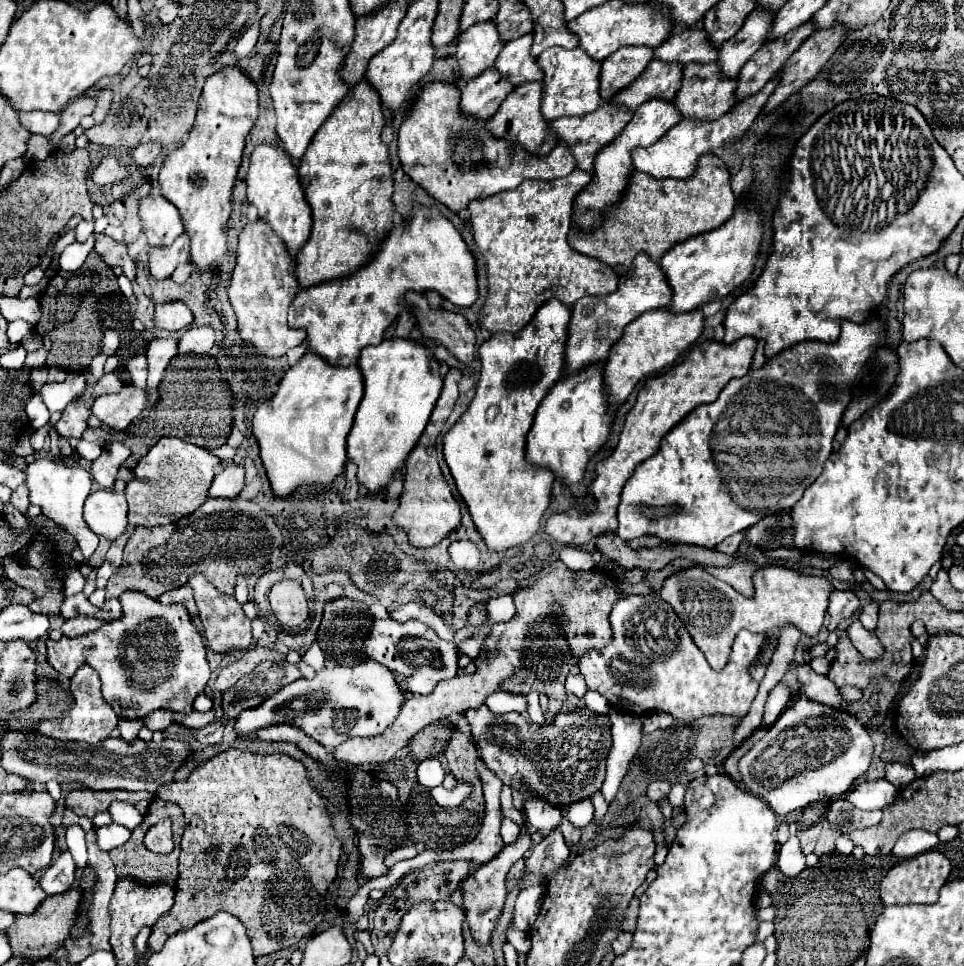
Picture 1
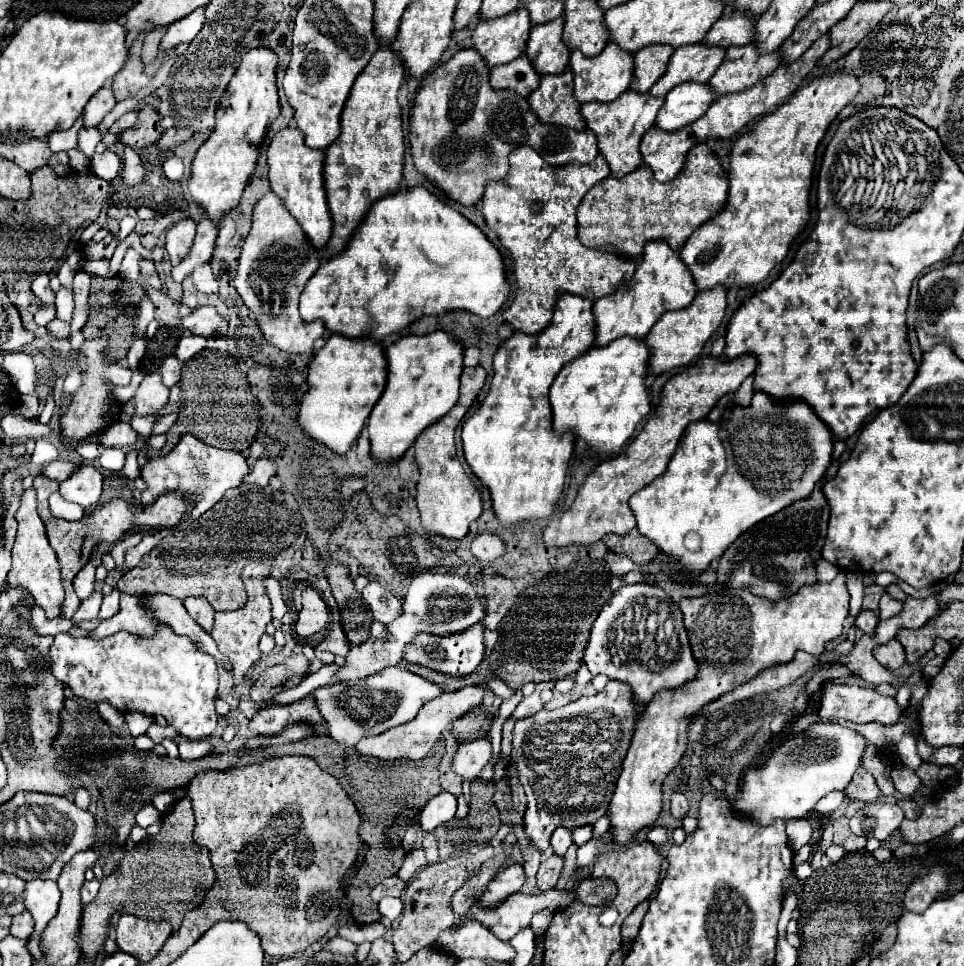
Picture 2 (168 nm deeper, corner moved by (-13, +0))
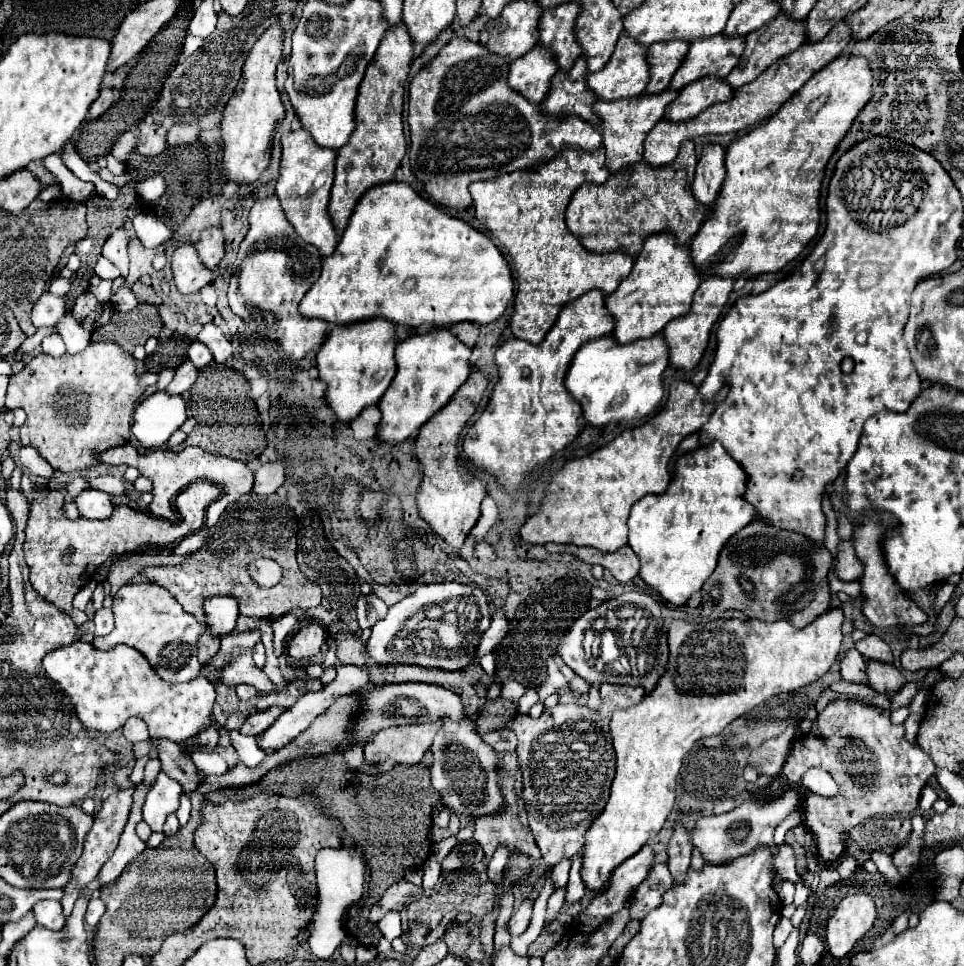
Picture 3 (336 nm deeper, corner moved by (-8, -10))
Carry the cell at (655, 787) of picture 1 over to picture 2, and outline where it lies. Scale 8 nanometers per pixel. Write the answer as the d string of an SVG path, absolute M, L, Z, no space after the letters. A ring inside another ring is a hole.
M673 793L673 797L671 797L671 815L681 821L687 815L687 811L689 811L689 803L687 803L685 795L683 793Z

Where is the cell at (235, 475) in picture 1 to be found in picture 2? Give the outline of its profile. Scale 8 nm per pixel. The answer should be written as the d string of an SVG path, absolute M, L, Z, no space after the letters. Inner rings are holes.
M261 457L255 461L253 465L253 471L245 477L247 483L255 483L255 485L261 485L265 487L269 483L269 479L277 473L277 465L275 461L271 461L269 457Z

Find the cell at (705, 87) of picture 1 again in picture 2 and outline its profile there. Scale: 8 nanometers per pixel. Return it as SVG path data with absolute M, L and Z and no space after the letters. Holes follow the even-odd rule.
M755 43L743 47L731 47L727 49L725 61L711 77L709 85L715 89L717 97L727 93L737 93L765 79L779 65L781 63L779 57L775 57L775 53L759 57L759 53L755 53Z

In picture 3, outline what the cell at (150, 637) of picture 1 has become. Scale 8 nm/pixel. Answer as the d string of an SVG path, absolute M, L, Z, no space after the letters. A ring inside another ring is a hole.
M74 641L50 651L42 659L42 667L70 697L76 715L86 729L110 733L122 727L128 717L136 715L148 725L150 739L186 743L210 727L216 687L202 675L188 683L162 681L146 657L134 647L116 645L110 651L100 651L92 643Z

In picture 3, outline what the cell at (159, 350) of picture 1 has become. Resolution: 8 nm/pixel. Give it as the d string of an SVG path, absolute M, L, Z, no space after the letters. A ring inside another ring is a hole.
M192 341L192 345L188 347L188 361L192 361L196 369L202 369L202 367L210 365L214 361L214 357L212 357L208 347L204 347L198 341Z

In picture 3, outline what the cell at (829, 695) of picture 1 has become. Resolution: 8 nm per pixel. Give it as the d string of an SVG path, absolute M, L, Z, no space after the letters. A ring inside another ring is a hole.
M836 699L830 701L828 707L818 715L818 729L822 733L822 737L826 739L826 743L820 743L818 739L800 739L794 743L780 775L786 779L786 783L782 781L774 781L768 787L768 795L776 795L778 791L786 789L788 785L796 785L798 779L802 777L802 773L806 773L810 767L822 767L826 771L830 771L830 775L834 775L840 791L834 797L822 797L822 795L806 795L804 799L804 823L810 827L810 831L816 837L818 843L818 855L824 861L834 861L842 855L846 843L844 843L844 833L848 829L852 829L854 825L862 823L868 817L900 817L900 815L912 815L918 809L918 799L920 799L920 791L926 785L928 777L934 775L936 767L932 763L932 759L918 747L910 745L904 739L904 727L896 727L890 723L890 711L888 709L880 709L876 705L866 705L858 699Z

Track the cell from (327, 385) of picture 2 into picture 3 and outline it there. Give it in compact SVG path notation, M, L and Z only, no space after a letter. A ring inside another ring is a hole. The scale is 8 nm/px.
M374 319L362 327L346 327L346 331L330 331L328 339L316 355L318 379L326 383L326 405L336 415L338 423L352 423L366 407L376 405L396 375L394 361L394 327Z

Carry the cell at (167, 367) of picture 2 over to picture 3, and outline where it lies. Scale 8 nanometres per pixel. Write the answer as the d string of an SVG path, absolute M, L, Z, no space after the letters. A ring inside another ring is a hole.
M184 361L176 371L174 371L174 379L170 381L170 385L164 389L170 395L178 395L184 393L192 387L192 383L196 381L196 367L190 361Z

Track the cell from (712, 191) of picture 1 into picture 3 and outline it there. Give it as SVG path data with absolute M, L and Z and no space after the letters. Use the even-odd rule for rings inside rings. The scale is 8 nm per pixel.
M692 141L682 143L670 167L646 167L638 161L610 175L602 185L582 185L566 209L566 225L578 243L590 253L626 253L638 257L646 237L672 233L676 245L688 245L706 219L708 209L692 195L692 181L698 157Z

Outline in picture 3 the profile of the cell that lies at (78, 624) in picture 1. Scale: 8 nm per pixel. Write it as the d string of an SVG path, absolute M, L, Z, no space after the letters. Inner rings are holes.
M144 581L128 583L114 595L112 611L116 627L112 633L104 637L94 637L92 645L96 649L108 651L118 643L136 647L142 655L146 655L150 665L168 683L184 683L200 673L200 661L196 657L196 641L202 629L206 627L200 625L190 613L186 613L182 605L178 605L166 589Z

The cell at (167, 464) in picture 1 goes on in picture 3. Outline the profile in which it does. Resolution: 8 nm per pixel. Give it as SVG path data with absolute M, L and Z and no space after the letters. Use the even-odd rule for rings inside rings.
M126 443L120 447L108 449L106 453L100 455L100 459L104 463L122 463L122 465L136 467L142 477L150 479L152 481L152 495L154 495L154 499L150 503L150 511L152 511L152 515L166 517L166 519L174 519L174 499L190 483L196 483L196 481L218 483L222 489L230 491L230 501L236 501L240 495L248 493L252 489L252 483L254 483L254 473L246 467L246 463L234 461L230 457L212 455L200 447L186 447L178 453L174 453L170 449L156 449L156 451L150 451L146 455L140 455L136 451L136 447Z

